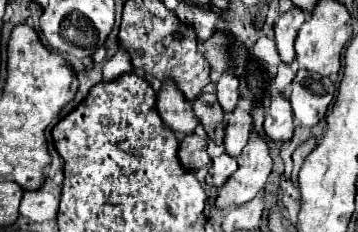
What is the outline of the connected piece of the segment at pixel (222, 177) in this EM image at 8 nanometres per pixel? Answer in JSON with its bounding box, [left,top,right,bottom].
[206,154,238,188]

